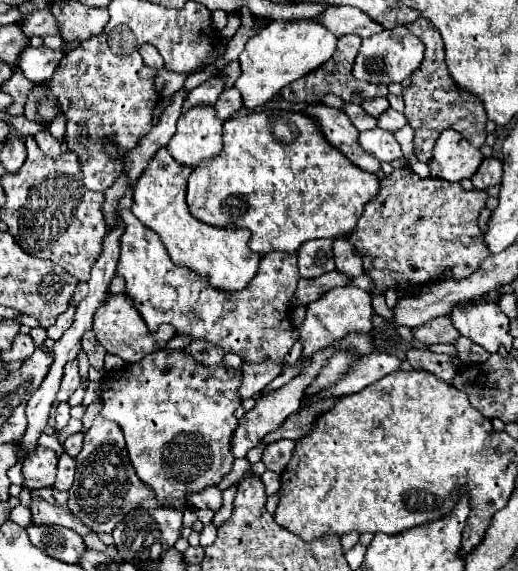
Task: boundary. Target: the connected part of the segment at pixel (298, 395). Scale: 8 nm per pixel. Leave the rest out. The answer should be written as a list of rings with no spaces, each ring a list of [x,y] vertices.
[[[310,368],[310,372],[300,372],[294,380],[290,380],[286,386],[278,388],[276,392],[268,394],[268,396],[262,396],[256,406],[244,414],[244,418],[238,422],[238,428],[234,432],[234,444],[232,444],[232,452],[236,458],[246,458],[248,450],[254,448],[268,432],[276,430],[290,414],[294,414],[298,408],[300,408],[300,400],[302,400],[302,394],[304,394],[304,388],[310,384],[310,376],[314,376],[314,368]]]

